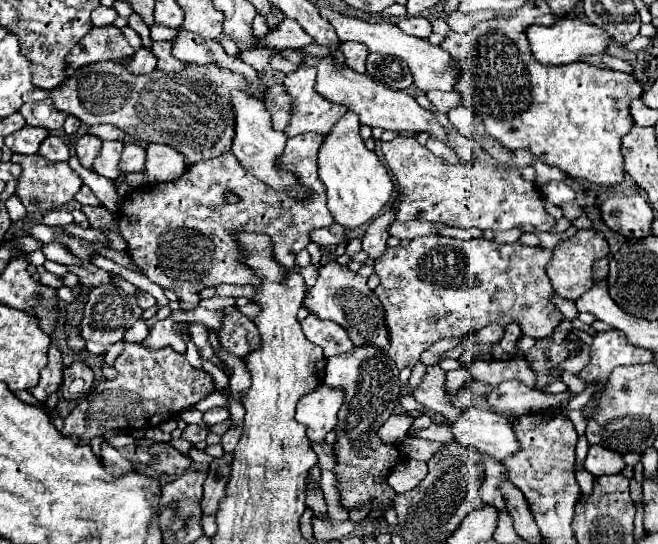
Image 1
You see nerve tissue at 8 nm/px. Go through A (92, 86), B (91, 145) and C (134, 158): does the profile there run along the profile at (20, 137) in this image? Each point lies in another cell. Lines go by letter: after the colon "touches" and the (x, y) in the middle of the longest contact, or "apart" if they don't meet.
A: apart
B: apart
C: apart

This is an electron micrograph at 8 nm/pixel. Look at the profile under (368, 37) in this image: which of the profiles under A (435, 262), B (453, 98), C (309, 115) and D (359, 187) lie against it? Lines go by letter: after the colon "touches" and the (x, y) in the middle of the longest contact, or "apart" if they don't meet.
A: apart
B: touches (439, 90)
C: apart
D: apart

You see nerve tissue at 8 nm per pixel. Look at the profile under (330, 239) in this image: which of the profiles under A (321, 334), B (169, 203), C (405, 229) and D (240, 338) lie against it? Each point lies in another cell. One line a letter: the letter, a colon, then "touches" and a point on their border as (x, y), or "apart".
A: apart
B: touches (318, 229)
C: apart
D: apart

